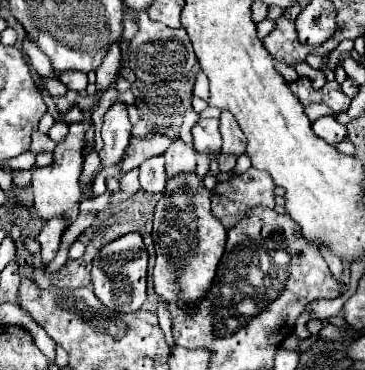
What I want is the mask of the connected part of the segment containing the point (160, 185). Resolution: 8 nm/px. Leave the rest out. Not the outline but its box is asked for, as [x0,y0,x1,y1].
[139,156,167,192]

